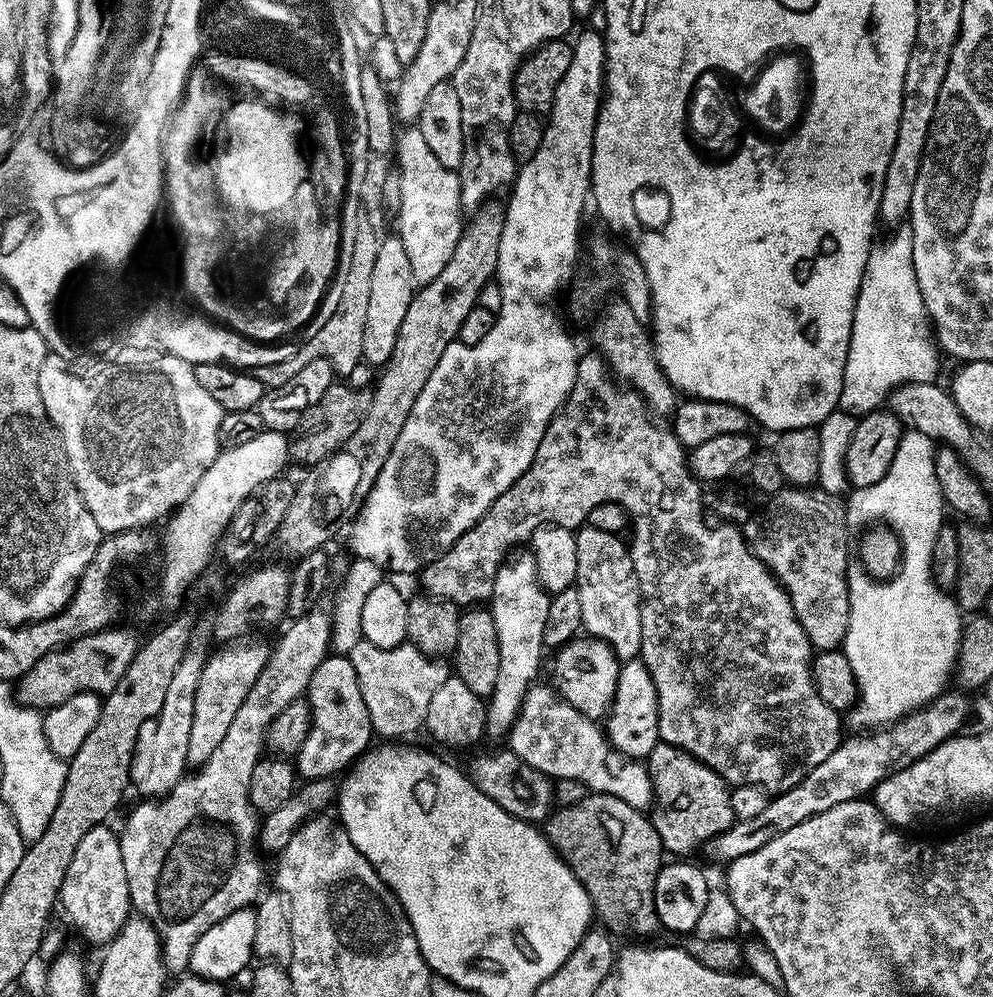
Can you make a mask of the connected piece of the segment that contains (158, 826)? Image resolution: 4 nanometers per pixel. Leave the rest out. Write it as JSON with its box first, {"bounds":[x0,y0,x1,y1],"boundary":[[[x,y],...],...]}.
{"bounds":[119,606,332,972],"boundary":[[[317,606],[304,616],[295,617],[291,621],[292,625],[285,630],[280,636],[280,641],[275,645],[271,645],[268,661],[262,670],[262,674],[258,674],[258,682],[254,682],[254,686],[250,686],[250,694],[246,694],[246,702],[242,702],[242,707],[238,709],[238,714],[234,714],[234,722],[230,722],[230,730],[226,734],[226,738],[222,738],[222,743],[218,746],[218,750],[214,750],[214,754],[210,754],[210,758],[206,763],[199,765],[193,774],[185,775],[183,780],[179,780],[165,796],[159,797],[155,802],[140,802],[136,809],[128,816],[128,821],[124,824],[124,832],[119,833],[120,849],[122,850],[122,862],[126,866],[126,878],[130,886],[130,898],[132,899],[132,907],[144,919],[151,921],[155,926],[156,932],[160,936],[161,952],[164,955],[165,963],[170,964],[177,972],[187,969],[190,954],[193,953],[194,943],[206,933],[212,925],[217,925],[230,914],[234,914],[238,910],[247,908],[257,903],[258,897],[261,895],[264,884],[264,864],[260,861],[261,853],[258,851],[258,813],[252,807],[250,798],[248,797],[248,787],[250,786],[250,774],[254,774],[254,766],[262,759],[262,753],[266,748],[266,733],[270,722],[274,718],[278,718],[278,714],[282,710],[286,710],[286,706],[290,706],[290,702],[301,699],[307,693],[310,674],[314,674],[314,670],[329,655],[330,645],[332,643],[332,614],[327,607]]]}

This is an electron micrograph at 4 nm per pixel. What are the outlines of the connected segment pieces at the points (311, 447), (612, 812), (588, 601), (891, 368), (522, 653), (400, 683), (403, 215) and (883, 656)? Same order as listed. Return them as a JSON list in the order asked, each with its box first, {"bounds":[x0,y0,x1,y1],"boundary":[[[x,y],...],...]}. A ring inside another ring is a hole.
[{"bounds":[290,382,372,466],"boundary":[[[333,382],[306,410],[306,414],[300,419],[300,425],[296,428],[294,435],[290,440],[290,456],[293,461],[296,460],[303,466],[321,464],[327,456],[332,456],[346,441],[358,426],[362,426],[362,418],[366,418],[366,410],[370,410],[372,393],[369,389],[352,389],[345,382]]]},{"bounds":[542,792,665,938],"boundary":[[[593,792],[582,798],[582,802],[557,807],[548,817],[542,831],[552,843],[552,849],[562,857],[566,866],[570,866],[580,887],[586,890],[595,919],[613,937],[648,938],[644,936],[652,936],[661,931],[660,919],[654,906],[654,886],[662,867],[660,856],[665,855],[665,850],[651,819],[641,809],[622,802],[622,798]]]},{"bounds":[575,526,642,662],"boundary":[[[584,526],[576,532],[578,542],[578,570],[576,571],[575,589],[582,602],[582,628],[589,637],[606,642],[614,650],[621,662],[637,659],[642,642],[642,618],[640,617],[640,587],[638,586],[638,569],[632,564],[629,545],[620,541],[614,532],[598,530]]]},{"bounds":[838,222,942,418],"boundary":[[[904,222],[893,232],[885,244],[877,243],[868,255],[852,319],[838,408],[857,418],[877,411],[898,385],[930,384],[940,372],[942,356],[930,339],[924,299],[914,274],[912,225]]]},{"bounds":[486,550,550,737],"boundary":[[[531,550],[513,551],[494,578],[490,601],[494,630],[498,630],[498,682],[494,682],[494,690],[486,704],[486,732],[489,737],[507,737],[512,723],[518,718],[526,694],[537,683],[540,659],[546,655],[544,631],[549,610],[550,593],[544,589],[538,578],[534,554]]]},{"bounds":[350,639,450,738],"boundary":[[[361,639],[358,646],[354,646],[354,650],[350,654],[352,665],[354,666],[354,674],[358,676],[358,690],[362,692],[362,702],[366,702],[366,710],[370,714],[370,722],[372,723],[373,733],[380,738],[408,738],[411,732],[416,732],[425,727],[424,719],[430,710],[430,698],[434,698],[434,694],[438,690],[438,686],[442,686],[442,682],[446,682],[446,678],[450,674],[443,659],[433,658],[422,654],[422,650],[418,650],[410,643],[402,643],[394,646],[393,649],[379,649],[370,641]]]},{"bounds":[394,126,464,286],"boundary":[[[408,126],[399,133],[394,145],[394,157],[400,163],[400,203],[395,209],[395,235],[399,236],[406,250],[406,259],[410,262],[410,274],[417,285],[423,286],[434,282],[442,274],[442,266],[450,262],[454,246],[464,230],[460,206],[460,173],[442,166],[434,158],[434,150],[426,146],[419,127]]]},{"bounds":[842,429,965,730],"boundary":[[[907,429],[900,437],[890,470],[886,470],[886,474],[874,486],[852,488],[852,497],[846,503],[849,525],[867,525],[869,522],[880,521],[900,537],[900,567],[888,579],[875,580],[856,566],[849,567],[848,570],[850,622],[842,651],[849,659],[850,670],[859,692],[859,699],[852,708],[850,717],[854,723],[861,724],[864,727],[861,729],[864,730],[879,730],[895,724],[903,716],[909,716],[917,708],[929,704],[935,696],[949,687],[958,664],[960,635],[964,632],[965,621],[955,599],[945,589],[937,586],[932,577],[934,538],[946,522],[946,505],[937,475],[934,474],[936,449],[936,442],[928,435]]]}]

